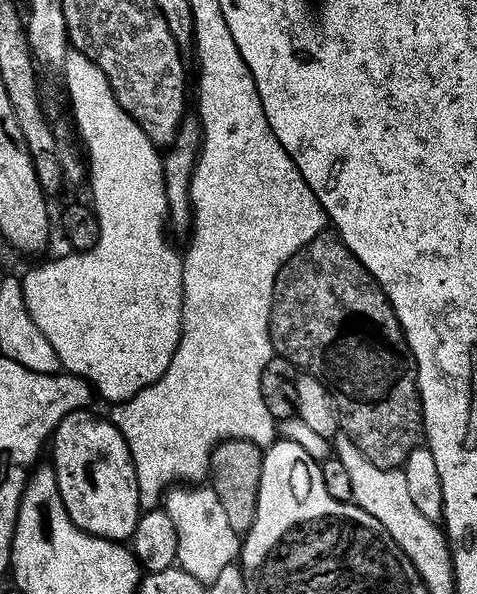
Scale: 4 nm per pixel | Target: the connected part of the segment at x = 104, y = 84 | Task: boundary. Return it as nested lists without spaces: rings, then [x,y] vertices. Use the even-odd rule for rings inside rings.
[[[69,51],[65,55],[62,66],[64,73],[64,85],[68,88],[68,97],[72,100],[72,117],[76,120],[76,129],[80,132],[80,137],[84,140],[84,145],[88,148],[88,161],[86,157],[86,173],[92,176],[92,198],[90,204],[98,219],[98,243],[94,243],[90,248],[80,251],[68,251],[65,257],[60,257],[57,261],[52,261],[48,266],[40,265],[37,269],[32,269],[28,274],[23,274],[21,280],[22,295],[25,297],[25,306],[28,308],[30,317],[38,325],[46,339],[50,341],[54,351],[57,352],[61,366],[67,372],[76,377],[82,377],[88,381],[97,394],[100,393],[108,400],[108,403],[123,403],[129,401],[138,391],[142,391],[147,385],[153,385],[156,380],[170,367],[170,359],[180,342],[180,312],[182,311],[182,267],[184,266],[181,254],[176,253],[174,246],[168,242],[168,237],[164,234],[164,225],[169,224],[168,220],[168,200],[166,199],[166,183],[164,182],[164,162],[162,153],[157,146],[153,145],[152,140],[138,127],[138,123],[132,116],[124,110],[118,103],[116,92],[110,87],[106,75],[96,64],[86,55]]]

